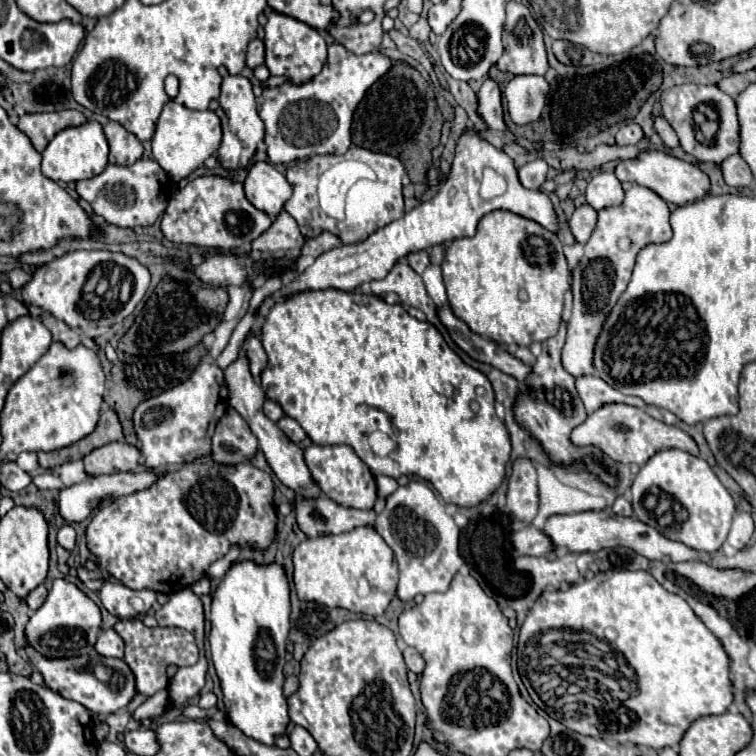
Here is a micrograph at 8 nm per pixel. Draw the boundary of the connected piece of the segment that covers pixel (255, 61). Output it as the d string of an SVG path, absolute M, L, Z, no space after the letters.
M255 38L255 40L251 40L249 50L247 50L247 66L255 68L255 66L259 66L263 62L265 62L265 46L263 46L263 42L259 38Z

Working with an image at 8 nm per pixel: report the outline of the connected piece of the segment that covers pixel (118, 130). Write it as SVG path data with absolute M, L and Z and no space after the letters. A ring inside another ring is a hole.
M107 122L103 126L107 142L109 142L109 162L119 166L129 166L143 154L143 144L137 140L135 134L127 132L117 122Z

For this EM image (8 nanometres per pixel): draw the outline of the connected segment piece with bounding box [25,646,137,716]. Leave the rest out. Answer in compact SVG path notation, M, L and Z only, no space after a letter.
M25 646L25 654L31 660L31 664L43 674L45 684L61 694L67 700L75 700L83 704L87 710L91 710L97 716L113 714L121 708L125 708L135 692L135 676L131 668L119 660L119 658L105 658L105 656L75 656L75 658L63 658L63 660L47 660L41 654L37 654L33 648Z

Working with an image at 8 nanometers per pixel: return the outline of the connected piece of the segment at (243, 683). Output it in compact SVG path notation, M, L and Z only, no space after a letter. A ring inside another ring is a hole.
M251 560L233 562L225 572L225 578L217 584L211 594L211 658L221 680L223 702L227 718L243 734L255 738L265 746L273 746L273 736L283 734L289 724L287 698L283 696L283 666L285 666L285 644L289 636L289 580L281 564L255 564Z

